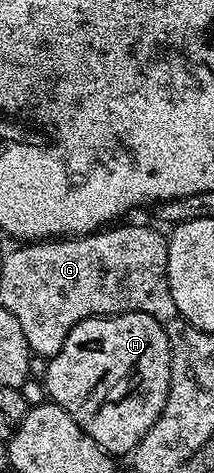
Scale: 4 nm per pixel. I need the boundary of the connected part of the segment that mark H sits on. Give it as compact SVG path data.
M117 313L77 323L61 343L61 351L46 365L46 396L112 455L135 450L149 427L157 423L169 395L169 339L161 323L148 313Z

